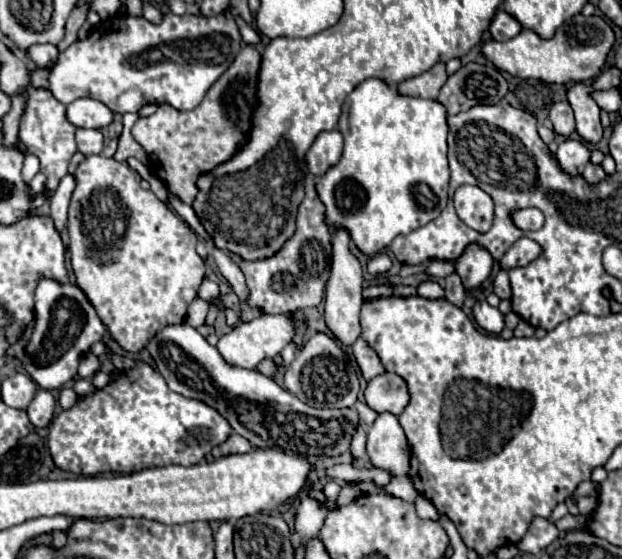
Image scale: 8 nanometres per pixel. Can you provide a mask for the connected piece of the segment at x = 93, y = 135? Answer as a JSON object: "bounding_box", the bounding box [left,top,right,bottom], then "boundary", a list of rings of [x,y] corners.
{"bounding_box":[76,128,104,156],"boundary":[[[78,128],[76,130],[76,144],[78,150],[88,156],[88,154],[102,154],[104,150],[104,136],[100,130],[84,130]]]}

